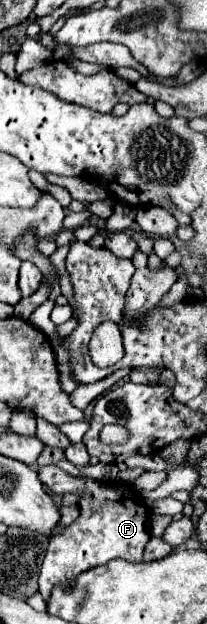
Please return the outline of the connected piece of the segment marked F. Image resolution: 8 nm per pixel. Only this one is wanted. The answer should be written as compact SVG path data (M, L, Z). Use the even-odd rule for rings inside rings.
M54 465L38 469L38 475L40 475L40 481L52 493L80 495L80 501L78 501L80 517L66 527L64 535L50 539L50 545L42 563L40 579L38 579L40 595L44 601L50 599L50 593L56 585L60 585L62 589L68 589L80 573L94 569L98 565L104 565L112 559L124 559L130 563L142 561L144 545L150 539L148 509L136 491L132 491L128 485L122 485L122 483L102 483L94 479L72 477Z

